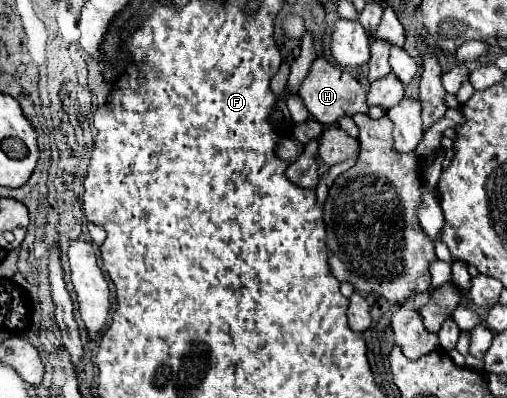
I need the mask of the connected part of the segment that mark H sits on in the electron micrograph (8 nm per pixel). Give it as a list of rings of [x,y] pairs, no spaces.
[[[317,58],[307,74],[307,78],[303,80],[299,94],[307,106],[307,110],[313,114],[315,120],[319,120],[321,124],[335,124],[341,116],[349,114],[357,114],[357,112],[369,112],[369,104],[367,104],[367,92],[363,90],[363,86],[359,84],[359,80],[341,70],[339,66],[333,66],[331,62],[327,62],[325,58]]]

